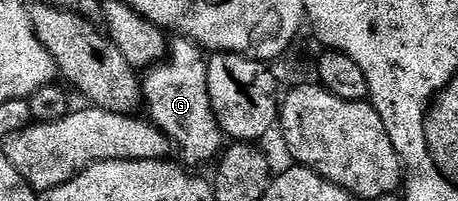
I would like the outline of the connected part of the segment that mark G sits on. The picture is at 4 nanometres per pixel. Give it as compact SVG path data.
M178 36L169 43L166 61L159 62L142 78L144 110L149 121L168 135L176 150L182 153L181 161L190 168L213 163L224 146L222 125L216 120L208 96L207 61L202 47Z

